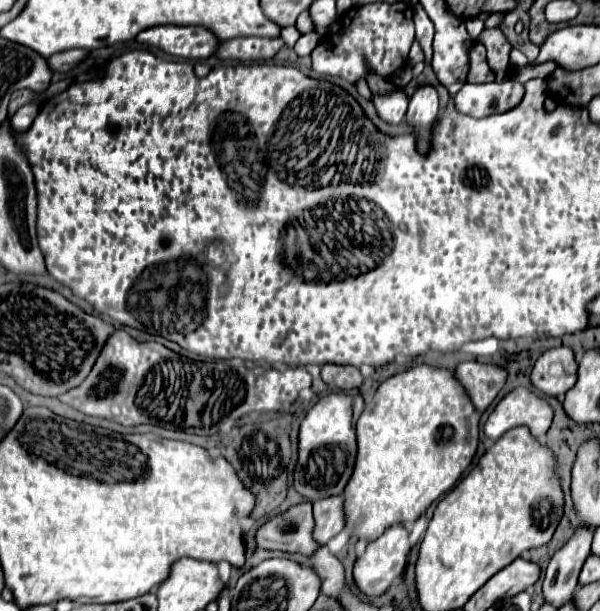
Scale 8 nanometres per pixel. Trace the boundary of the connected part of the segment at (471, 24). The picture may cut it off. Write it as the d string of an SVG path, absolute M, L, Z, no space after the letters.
M478 17L472 19L465 19L464 23L472 39L476 39L485 28L484 22L480 20Z

